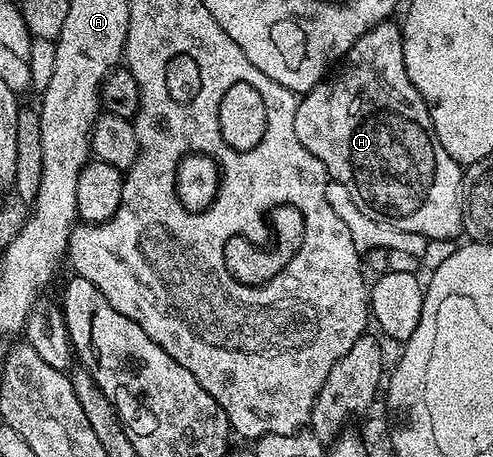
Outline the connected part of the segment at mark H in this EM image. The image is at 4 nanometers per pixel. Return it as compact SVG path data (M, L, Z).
M387 19L367 30L332 73L333 80L331 76L298 99L295 138L299 138L299 142L323 162L332 179L347 186L355 206L359 206L367 218L395 226L395 230L423 234L430 242L453 240L462 235L465 227L465 205L461 194L463 168L451 158L451 154L447 154L447 150L443 150L439 138L426 127L431 125L431 114L407 74L402 25L393 23L392 19Z

